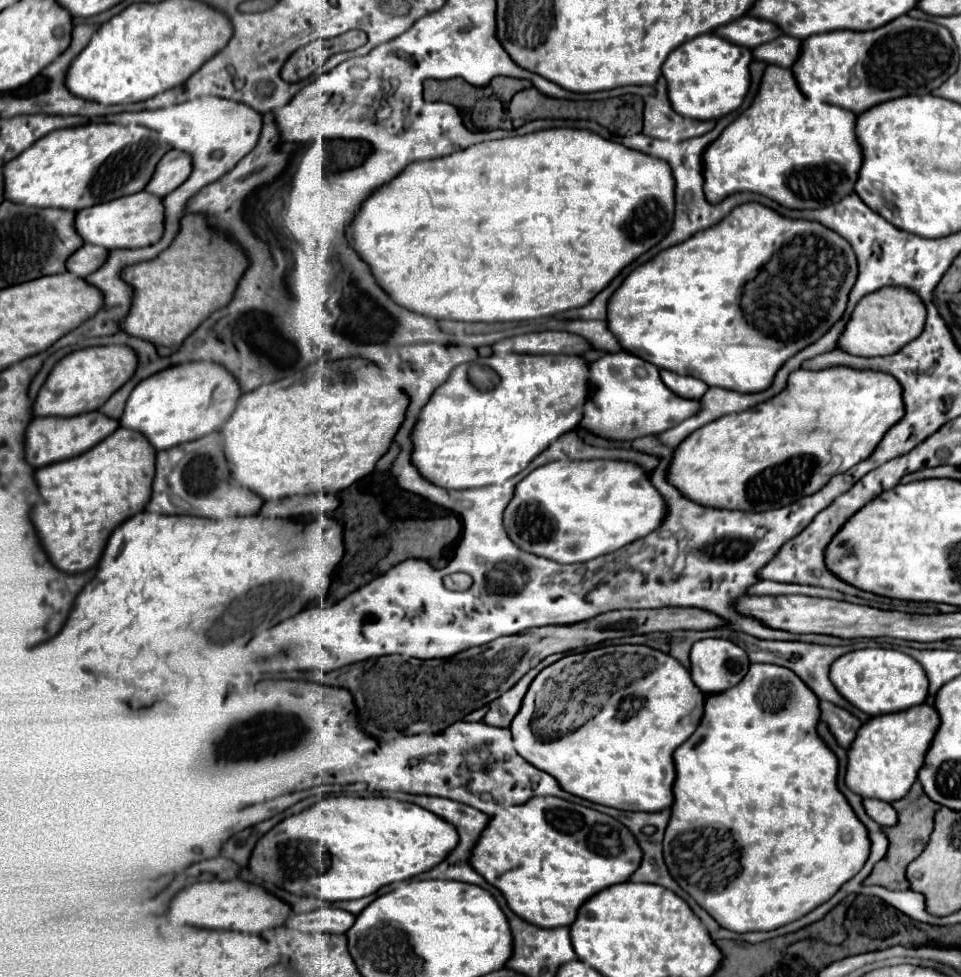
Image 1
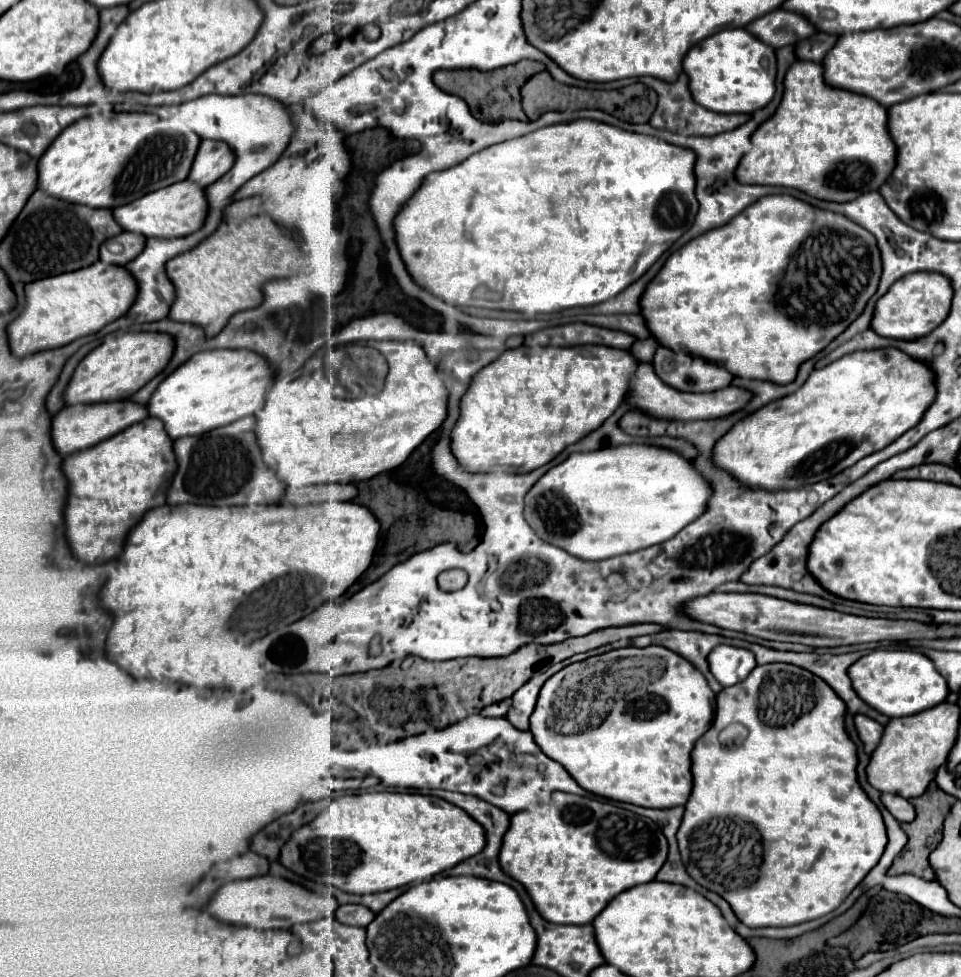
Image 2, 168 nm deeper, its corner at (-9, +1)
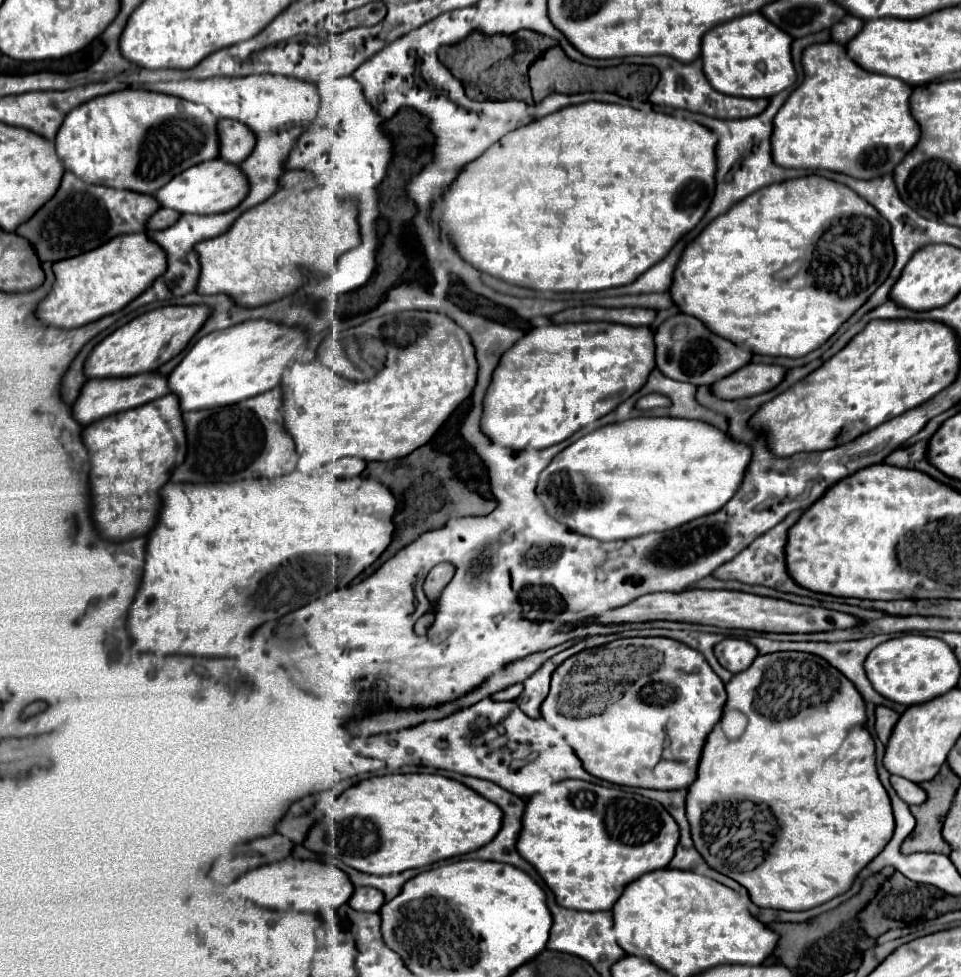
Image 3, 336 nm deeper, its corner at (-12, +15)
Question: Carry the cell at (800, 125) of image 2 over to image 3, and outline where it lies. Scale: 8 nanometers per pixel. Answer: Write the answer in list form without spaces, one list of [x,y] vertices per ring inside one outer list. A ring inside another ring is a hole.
[[[815,43],[803,51],[803,83],[787,97],[773,119],[771,157],[779,167],[827,169],[855,179],[875,179],[893,173],[901,159],[919,141],[919,125],[909,113],[911,87],[895,77],[877,75],[861,69],[849,59],[843,45]]]

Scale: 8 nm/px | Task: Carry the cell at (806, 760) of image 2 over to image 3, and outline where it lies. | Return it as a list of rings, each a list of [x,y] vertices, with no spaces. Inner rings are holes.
[[[797,651],[787,653],[769,653],[769,655],[757,655],[757,659],[741,673],[733,675],[733,679],[725,685],[727,689],[727,703],[729,709],[739,709],[747,713],[749,723],[745,733],[739,739],[727,739],[719,725],[713,727],[713,731],[707,735],[699,773],[695,783],[689,787],[687,793],[687,821],[691,825],[691,837],[695,843],[695,849],[701,853],[701,857],[707,861],[709,867],[715,871],[735,879],[739,885],[743,885],[749,891],[751,901],[757,907],[767,909],[785,909],[785,911],[805,911],[809,907],[817,907],[837,895],[843,895],[853,885],[857,873],[875,859],[881,849],[889,843],[895,821],[891,813],[891,801],[877,777],[875,769],[875,743],[867,731],[867,717],[865,717],[865,703],[863,697],[857,693],[853,683],[839,673],[835,667],[831,667],[825,659],[817,655],[805,655]]]

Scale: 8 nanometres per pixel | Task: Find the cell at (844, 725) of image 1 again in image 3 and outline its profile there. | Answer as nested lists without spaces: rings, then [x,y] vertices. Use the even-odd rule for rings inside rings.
[[[879,705],[879,707],[875,709],[875,731],[877,731],[877,737],[879,737],[879,741],[881,741],[883,745],[887,743],[893,727],[895,727],[895,723],[897,723],[897,719],[899,719],[899,713],[895,713],[895,711],[889,709],[889,707],[881,707],[881,705]]]

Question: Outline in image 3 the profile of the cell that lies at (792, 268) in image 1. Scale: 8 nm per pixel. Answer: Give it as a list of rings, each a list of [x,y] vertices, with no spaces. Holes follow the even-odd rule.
[[[807,175],[807,177],[789,179],[789,181],[773,183],[765,189],[759,189],[757,193],[751,193],[743,201],[735,203],[727,213],[723,213],[715,221],[711,221],[697,235],[697,239],[693,239],[683,249],[681,259],[673,271],[669,295],[681,313],[699,319],[711,333],[715,333],[723,339],[729,339],[731,343],[739,345],[741,349],[749,349],[757,355],[799,359],[799,357],[815,351],[817,347],[821,347],[839,329],[839,325],[843,325],[869,299],[869,295],[887,279],[893,263],[895,263],[895,255],[893,255],[893,245],[891,245],[891,227],[879,215],[879,211],[873,205],[869,205],[865,199],[861,199],[855,191],[851,191],[849,187],[845,187],[841,183],[829,181],[819,175]]]

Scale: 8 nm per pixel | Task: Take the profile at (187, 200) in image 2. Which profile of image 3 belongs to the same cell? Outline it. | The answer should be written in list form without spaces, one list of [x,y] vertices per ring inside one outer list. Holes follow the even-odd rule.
[[[213,159],[213,161],[205,161],[201,165],[195,165],[195,167],[187,169],[185,173],[179,173],[167,185],[163,185],[155,193],[151,193],[151,197],[159,203],[159,207],[173,209],[181,215],[187,215],[187,213],[213,215],[213,213],[225,213],[225,211],[237,207],[239,201],[245,199],[247,189],[249,187],[245,183],[245,175],[239,173],[237,165],[231,165],[223,159]]]

